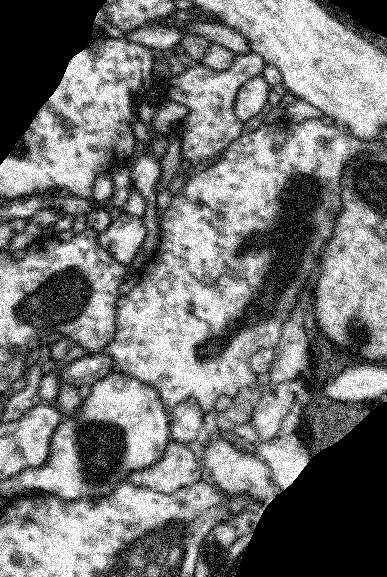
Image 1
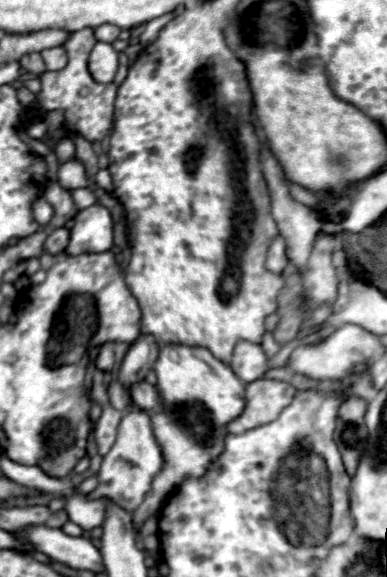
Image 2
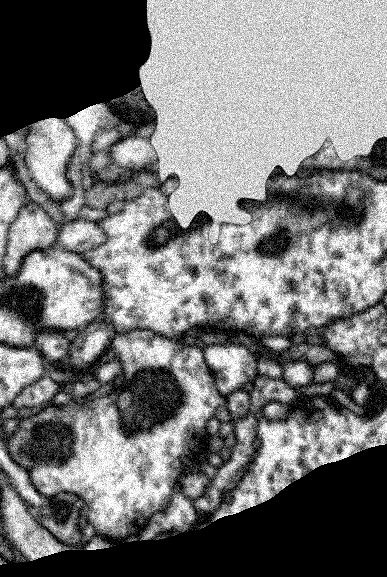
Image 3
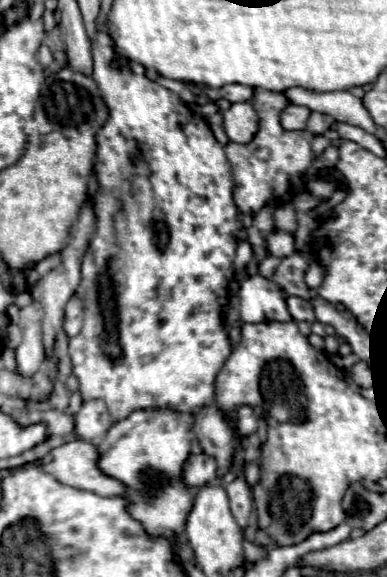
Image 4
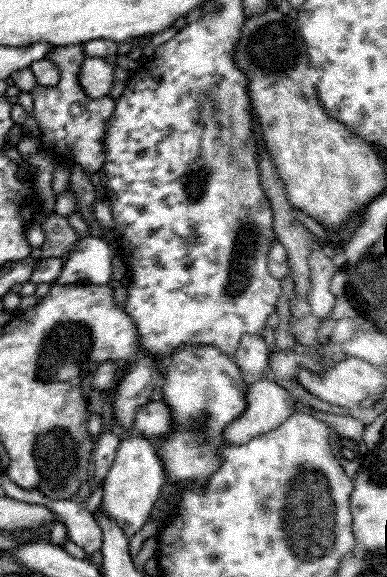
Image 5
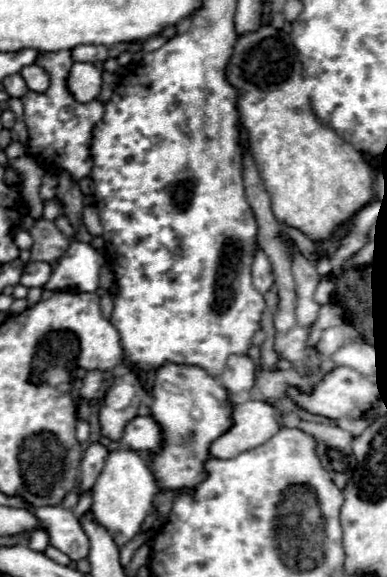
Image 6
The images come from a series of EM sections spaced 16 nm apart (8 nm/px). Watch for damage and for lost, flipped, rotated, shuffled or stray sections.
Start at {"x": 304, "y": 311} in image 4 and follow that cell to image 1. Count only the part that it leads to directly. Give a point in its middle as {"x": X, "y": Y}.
{"x": 100, "y": 221}

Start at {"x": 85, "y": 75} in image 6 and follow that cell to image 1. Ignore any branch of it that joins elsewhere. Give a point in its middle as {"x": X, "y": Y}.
{"x": 251, "y": 101}

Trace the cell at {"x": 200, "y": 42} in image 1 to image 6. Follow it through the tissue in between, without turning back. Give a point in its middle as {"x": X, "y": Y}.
{"x": 15, "y": 85}

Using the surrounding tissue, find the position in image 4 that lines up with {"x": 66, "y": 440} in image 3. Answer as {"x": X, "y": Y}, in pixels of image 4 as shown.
{"x": 293, "y": 483}

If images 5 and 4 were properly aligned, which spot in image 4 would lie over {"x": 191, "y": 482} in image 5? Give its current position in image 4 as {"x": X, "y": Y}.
{"x": 162, "y": 529}

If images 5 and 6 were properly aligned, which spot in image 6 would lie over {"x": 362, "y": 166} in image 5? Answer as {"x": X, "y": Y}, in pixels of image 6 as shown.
{"x": 350, "y": 175}

